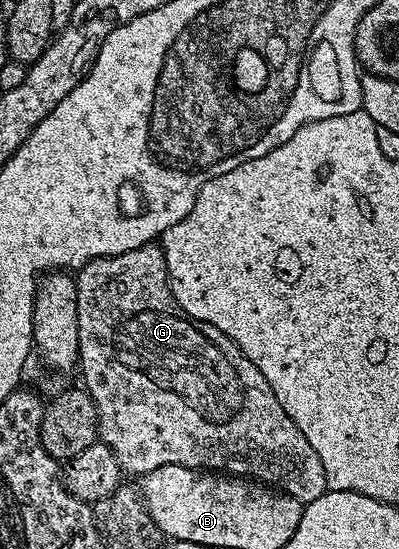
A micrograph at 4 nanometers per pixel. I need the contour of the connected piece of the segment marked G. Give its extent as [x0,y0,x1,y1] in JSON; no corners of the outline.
[76,244,327,503]

